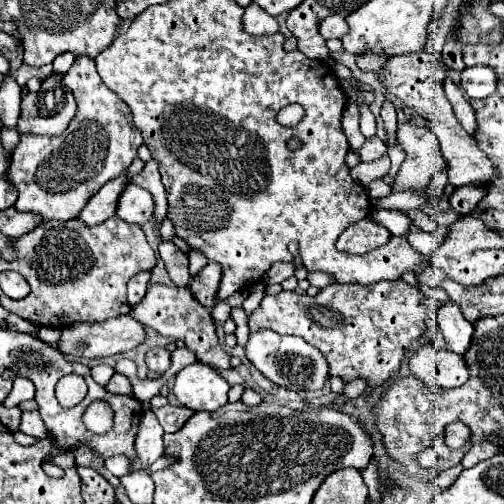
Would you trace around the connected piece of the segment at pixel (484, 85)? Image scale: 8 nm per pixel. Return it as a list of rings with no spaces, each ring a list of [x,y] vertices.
[[[487,65],[465,67],[461,71],[461,89],[469,99],[485,99],[497,89],[497,75]]]

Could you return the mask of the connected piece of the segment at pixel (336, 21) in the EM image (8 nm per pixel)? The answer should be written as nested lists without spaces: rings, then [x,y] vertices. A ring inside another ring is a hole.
[[[341,15],[325,17],[319,23],[319,33],[325,39],[341,39],[341,37],[345,37],[347,35],[347,21],[345,21],[345,17],[341,17]]]

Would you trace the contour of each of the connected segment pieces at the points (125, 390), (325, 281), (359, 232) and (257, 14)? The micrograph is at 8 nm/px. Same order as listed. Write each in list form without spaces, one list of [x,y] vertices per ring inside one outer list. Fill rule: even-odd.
[[[115,373],[111,377],[111,381],[107,383],[107,389],[111,393],[119,393],[119,395],[131,395],[131,381],[123,375],[123,373]]]
[[[319,271],[309,273],[307,279],[309,279],[311,285],[315,285],[315,287],[319,287],[319,289],[323,289],[323,287],[335,283],[335,279],[331,279],[331,275],[325,275],[325,273],[319,273]]]
[[[371,217],[361,219],[359,223],[351,225],[339,239],[337,239],[337,249],[341,253],[351,253],[351,255],[365,255],[371,249],[377,249],[379,245],[385,245],[391,239],[391,233],[375,225]]]
[[[251,3],[245,9],[243,27],[251,35],[271,35],[271,33],[279,31],[275,17],[271,17],[269,13],[263,13],[263,9],[259,9],[259,5],[255,5],[255,3]]]

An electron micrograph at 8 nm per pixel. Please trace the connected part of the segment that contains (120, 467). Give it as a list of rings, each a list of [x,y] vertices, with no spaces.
[[[117,455],[117,457],[109,457],[105,461],[105,467],[115,475],[115,477],[123,477],[127,473],[131,473],[131,461],[123,455]]]

